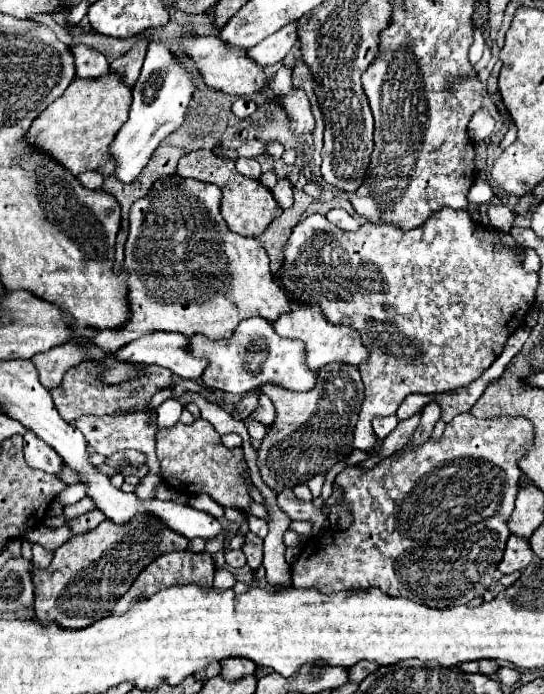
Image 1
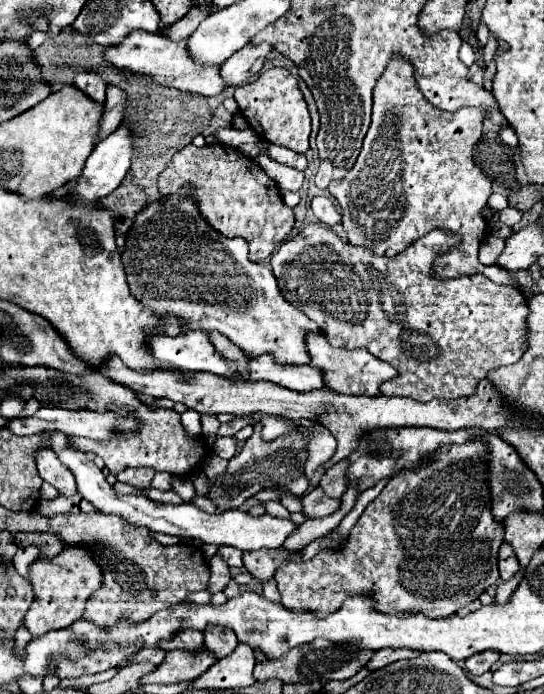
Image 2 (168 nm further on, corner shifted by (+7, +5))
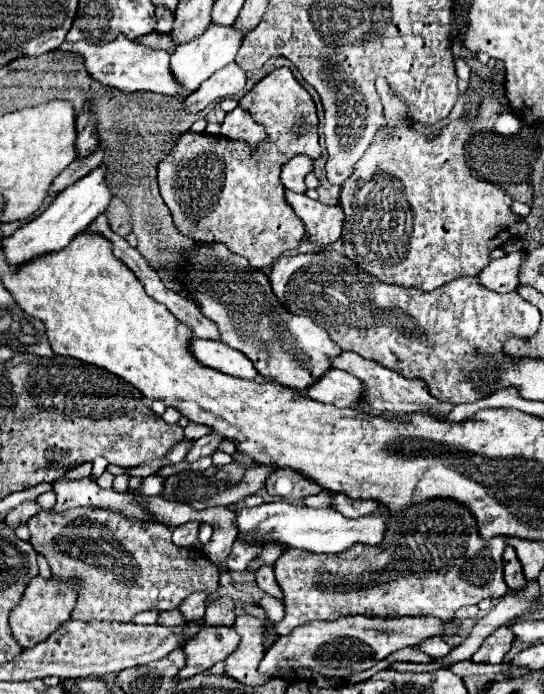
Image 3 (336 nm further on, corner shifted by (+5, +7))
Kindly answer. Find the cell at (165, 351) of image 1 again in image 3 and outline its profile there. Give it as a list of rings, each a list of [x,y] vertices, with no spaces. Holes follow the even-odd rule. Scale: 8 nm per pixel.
[[[192,338],[190,352],[202,366],[214,368],[222,374],[230,374],[236,378],[248,378],[248,380],[254,380],[258,374],[254,364],[242,352],[226,346],[224,342]]]

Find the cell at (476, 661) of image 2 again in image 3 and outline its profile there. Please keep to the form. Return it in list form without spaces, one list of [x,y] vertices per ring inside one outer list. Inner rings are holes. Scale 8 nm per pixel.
[[[502,626],[498,628],[494,634],[490,634],[484,644],[480,646],[480,650],[472,656],[472,662],[488,662],[488,664],[498,664],[504,660],[506,652],[512,646],[512,634],[508,634],[508,628]]]

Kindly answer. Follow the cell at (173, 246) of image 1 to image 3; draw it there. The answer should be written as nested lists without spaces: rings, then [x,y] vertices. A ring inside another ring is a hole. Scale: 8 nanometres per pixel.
[[[194,242],[192,248],[182,250],[182,256],[184,264],[176,270],[182,272],[182,278],[172,284],[178,284],[200,312],[218,324],[222,342],[246,354],[260,374],[284,386],[306,390],[308,382],[330,368],[330,358],[342,352],[312,318],[288,312],[272,292],[268,276],[250,268],[248,260],[234,254],[226,244]]]

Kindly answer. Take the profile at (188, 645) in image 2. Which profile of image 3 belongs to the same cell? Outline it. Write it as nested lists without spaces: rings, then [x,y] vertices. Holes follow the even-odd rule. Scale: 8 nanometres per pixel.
[[[172,610],[172,612],[160,612],[160,620],[158,624],[168,626],[168,628],[182,628],[186,624],[186,618],[180,610]]]

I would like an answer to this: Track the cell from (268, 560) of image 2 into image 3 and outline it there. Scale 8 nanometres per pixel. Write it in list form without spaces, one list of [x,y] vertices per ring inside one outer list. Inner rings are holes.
[[[260,566],[256,570],[256,584],[270,596],[276,596],[276,598],[284,596],[284,594],[280,594],[280,586],[274,578],[274,568],[272,566]]]

